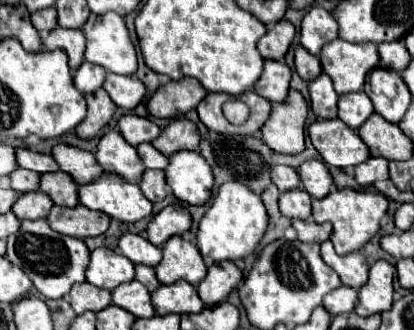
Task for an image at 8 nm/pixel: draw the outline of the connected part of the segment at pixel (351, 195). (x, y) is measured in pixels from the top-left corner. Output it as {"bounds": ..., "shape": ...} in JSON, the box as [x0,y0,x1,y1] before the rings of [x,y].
{"bounds":[313,188,387,254],"shape":[[[341,188],[325,198],[313,200],[313,220],[315,222],[329,222],[333,226],[331,242],[337,250],[337,254],[349,254],[353,250],[361,250],[363,244],[367,244],[379,230],[381,218],[387,214],[387,198],[383,194],[373,192],[359,192],[353,188]]]}

